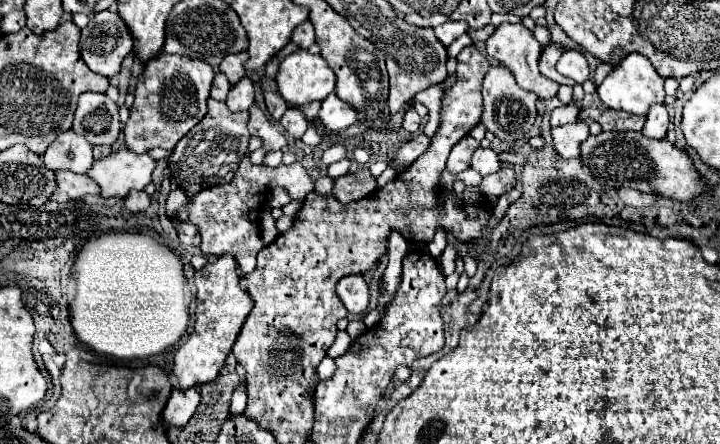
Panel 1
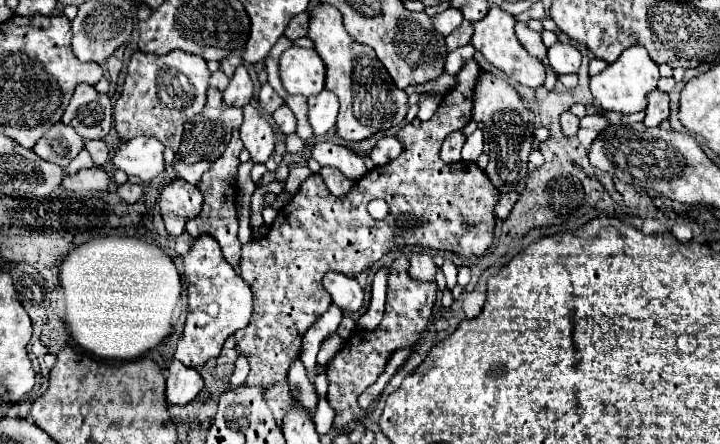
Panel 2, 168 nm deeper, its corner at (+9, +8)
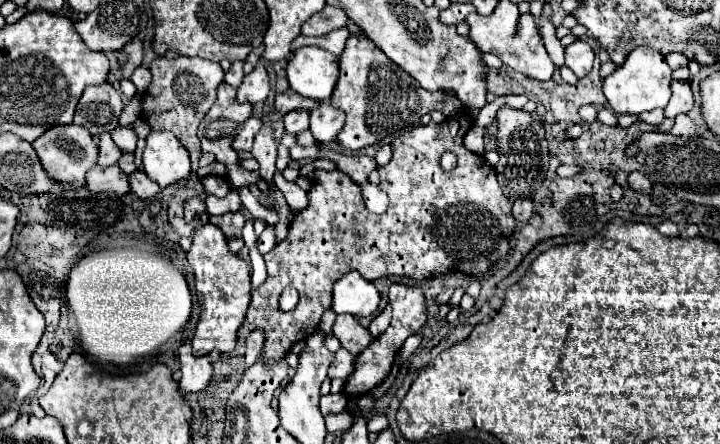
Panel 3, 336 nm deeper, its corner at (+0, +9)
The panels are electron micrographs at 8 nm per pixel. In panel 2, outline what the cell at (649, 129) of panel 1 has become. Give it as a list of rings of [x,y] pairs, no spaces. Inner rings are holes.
[[[659,89],[651,91],[647,97],[647,109],[643,123],[647,127],[657,127],[663,119],[669,117],[669,97],[667,93],[661,93]]]

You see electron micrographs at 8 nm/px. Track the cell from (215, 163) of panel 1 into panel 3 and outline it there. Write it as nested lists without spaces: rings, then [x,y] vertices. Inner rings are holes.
[[[220,84],[218,86],[218,98],[216,98],[214,106],[208,110],[208,114],[204,116],[204,120],[200,122],[200,128],[198,128],[198,138],[202,142],[202,150],[212,152],[218,162],[226,164],[230,180],[236,180],[238,184],[248,184],[248,182],[242,180],[242,172],[240,172],[240,166],[238,166],[238,154],[232,148],[226,148],[226,146],[232,146],[234,138],[242,130],[244,120],[250,118],[250,114],[252,114],[252,106],[248,102],[240,104],[236,100],[236,90],[230,84]]]

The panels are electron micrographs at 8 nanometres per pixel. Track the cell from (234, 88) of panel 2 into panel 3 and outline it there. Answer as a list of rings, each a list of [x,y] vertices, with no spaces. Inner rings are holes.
[[[258,64],[254,68],[254,72],[246,74],[242,80],[242,86],[238,88],[238,100],[240,102],[264,102],[266,96],[270,92],[270,80],[268,80],[268,72],[262,64]]]

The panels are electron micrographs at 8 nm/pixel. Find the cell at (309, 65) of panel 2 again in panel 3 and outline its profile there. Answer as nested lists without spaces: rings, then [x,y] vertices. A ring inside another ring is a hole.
[[[318,46],[298,48],[288,66],[288,82],[294,92],[314,100],[328,100],[338,82],[338,58]]]

